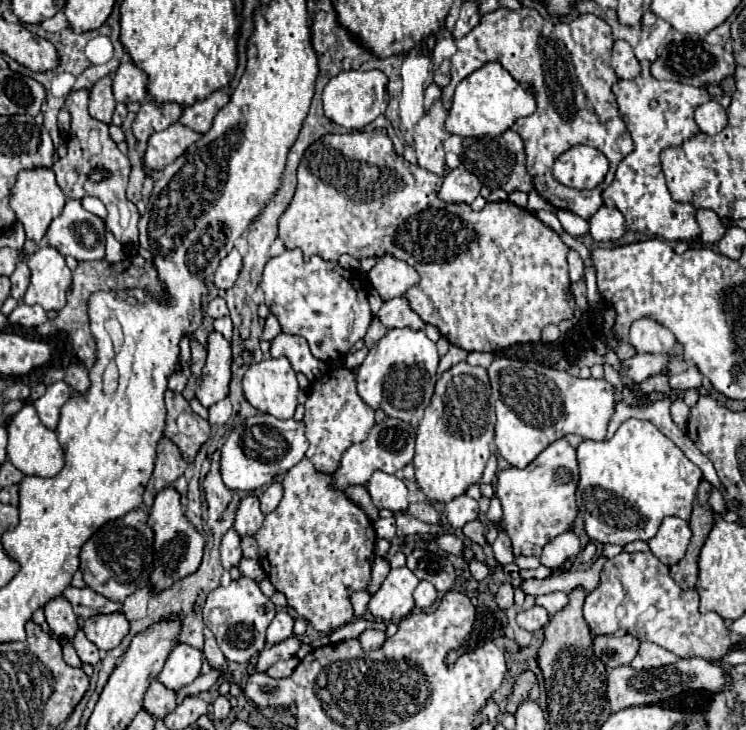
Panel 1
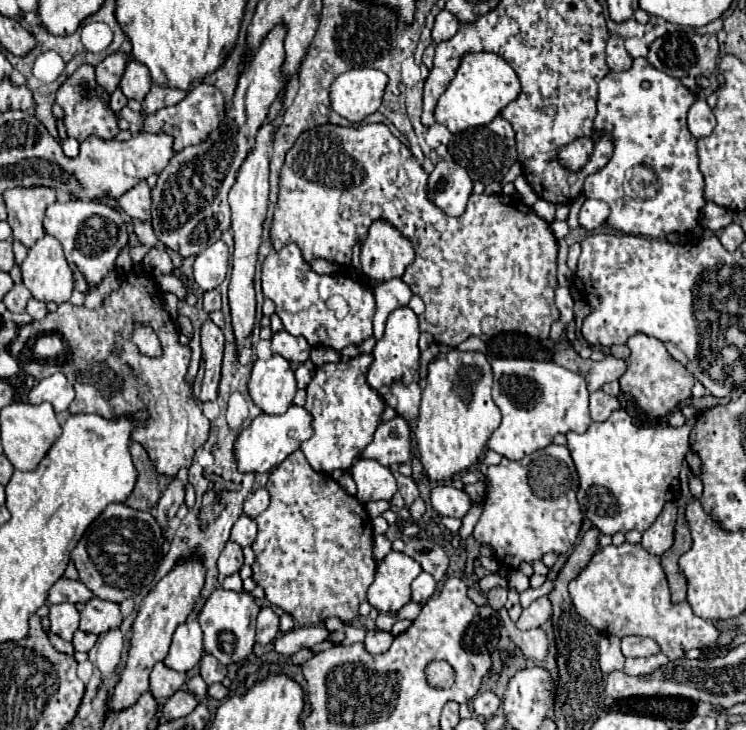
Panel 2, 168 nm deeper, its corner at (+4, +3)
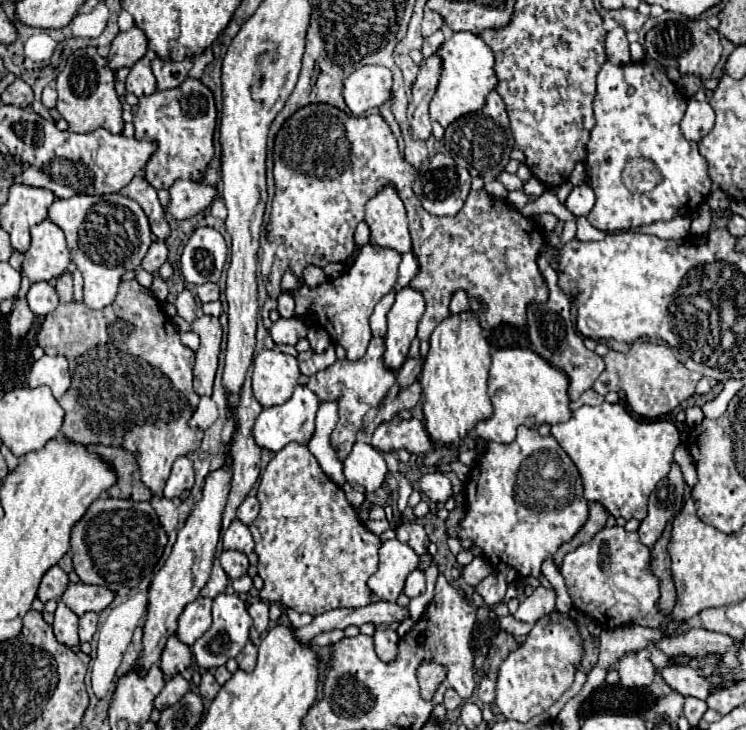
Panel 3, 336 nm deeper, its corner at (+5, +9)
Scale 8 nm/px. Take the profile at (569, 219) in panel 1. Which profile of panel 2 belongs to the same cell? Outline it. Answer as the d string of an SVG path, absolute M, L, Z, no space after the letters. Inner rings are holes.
M538 199L538 201L536 201L536 205L534 205L532 209L536 211L536 215L538 215L538 217L546 219L548 223L552 223L552 221L554 221L554 203L544 201L544 199Z

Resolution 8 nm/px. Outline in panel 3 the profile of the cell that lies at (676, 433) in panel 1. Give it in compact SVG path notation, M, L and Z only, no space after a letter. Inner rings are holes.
M589 389L589 391L585 391L577 401L573 401L571 407L577 409L577 407L581 407L581 405L601 405L603 402L605 402L603 395L597 395L593 389Z

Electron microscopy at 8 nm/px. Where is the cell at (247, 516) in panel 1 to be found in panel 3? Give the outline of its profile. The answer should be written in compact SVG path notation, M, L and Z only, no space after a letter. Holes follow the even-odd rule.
M235 519L223 535L223 548L224 550L239 549L249 555L253 551L253 537L249 527L239 519Z

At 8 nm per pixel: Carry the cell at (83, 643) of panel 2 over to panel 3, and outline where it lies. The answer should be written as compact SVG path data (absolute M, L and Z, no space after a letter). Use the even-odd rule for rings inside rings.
M85 613L79 617L79 641L91 641L93 633L97 631L97 613Z

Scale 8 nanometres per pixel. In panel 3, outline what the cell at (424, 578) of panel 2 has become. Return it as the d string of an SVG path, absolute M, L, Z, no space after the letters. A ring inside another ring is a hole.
M415 569L407 581L405 581L405 595L407 597L417 597L425 591L425 573L421 573L421 569Z

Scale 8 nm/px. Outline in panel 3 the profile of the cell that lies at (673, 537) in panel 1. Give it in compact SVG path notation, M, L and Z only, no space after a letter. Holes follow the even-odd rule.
M673 463L671 473L657 483L657 489L649 497L649 515L641 521L639 537L641 543L651 547L657 537L661 537L665 525L681 511L683 507L683 489L685 481L677 463Z

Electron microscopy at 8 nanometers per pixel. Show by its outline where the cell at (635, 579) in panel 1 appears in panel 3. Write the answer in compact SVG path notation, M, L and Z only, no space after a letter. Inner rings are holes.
M623 527L601 529L591 541L567 553L561 565L561 575L567 583L567 593L573 601L573 607L593 617L603 629L637 623L649 629L665 627L667 635L677 635L683 625L683 621L669 621L669 615L663 615L657 607L659 581L649 569L649 547L641 545L637 533L627 533Z

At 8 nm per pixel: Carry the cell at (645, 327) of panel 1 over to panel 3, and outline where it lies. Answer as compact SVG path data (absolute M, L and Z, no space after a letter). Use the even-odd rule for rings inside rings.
M635 341L627 353L609 351L603 359L605 371L597 377L593 389L601 395L607 395L609 391L625 391L631 411L647 419L657 419L671 413L683 399L689 399L695 393L695 385L703 377L701 373L689 371L681 365L665 343Z

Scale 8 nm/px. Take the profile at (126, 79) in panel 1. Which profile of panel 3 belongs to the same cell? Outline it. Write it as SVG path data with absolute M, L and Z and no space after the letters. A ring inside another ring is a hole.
M151 53L137 61L127 75L127 91L141 97L155 93L155 77L151 73Z

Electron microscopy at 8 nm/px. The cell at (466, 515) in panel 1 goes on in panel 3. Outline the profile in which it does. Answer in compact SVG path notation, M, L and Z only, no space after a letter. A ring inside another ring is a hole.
M425 473L419 479L419 487L433 503L445 503L453 495L451 481L447 479L447 475L441 473Z

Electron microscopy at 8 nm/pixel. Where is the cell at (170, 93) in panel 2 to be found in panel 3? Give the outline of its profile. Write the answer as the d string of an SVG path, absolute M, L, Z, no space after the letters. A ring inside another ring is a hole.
M153 59L153 75L157 79L157 91L165 89L175 89L187 79L187 73L191 69L191 59L185 61L163 61L163 59Z

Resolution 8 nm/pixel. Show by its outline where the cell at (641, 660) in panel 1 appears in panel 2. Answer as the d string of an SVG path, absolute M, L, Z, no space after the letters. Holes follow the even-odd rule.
M658 653L658 655L652 655L652 657L638 657L638 659L626 659L626 667L624 667L624 673L626 675L636 675L636 677L642 677L642 675L650 675L654 673L658 667L664 667L668 663L666 655Z

